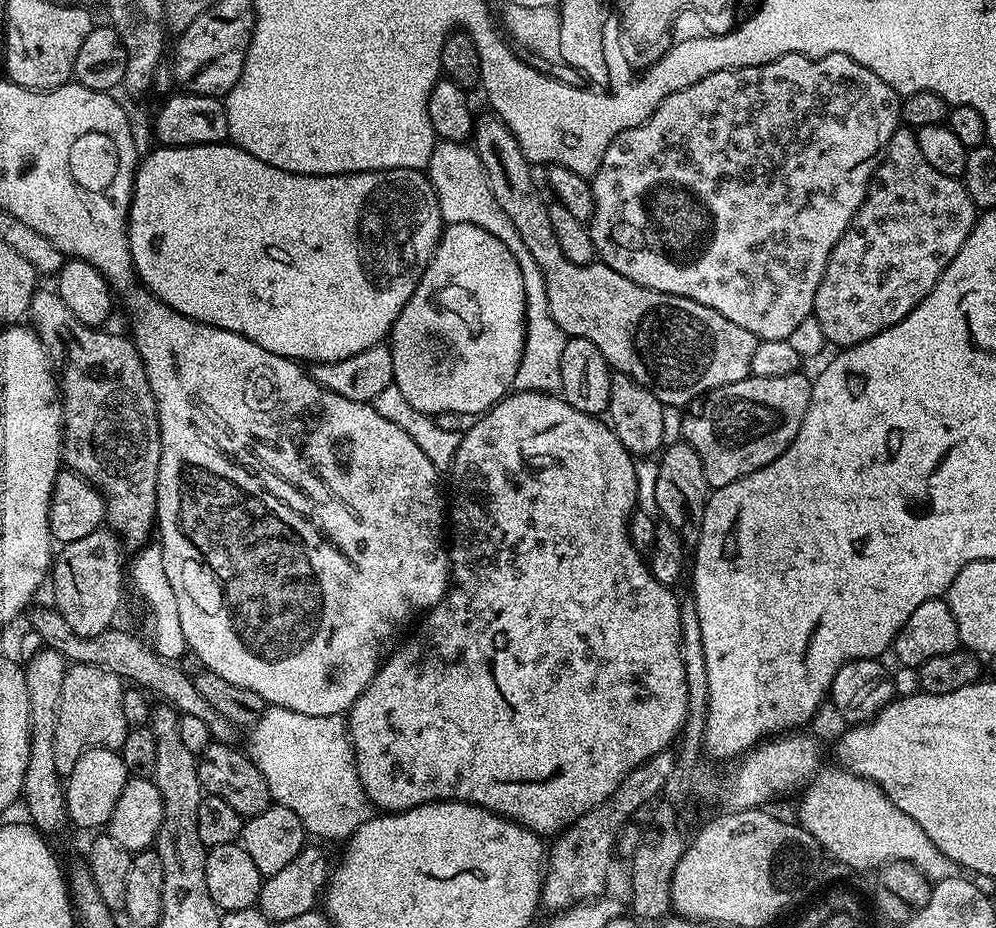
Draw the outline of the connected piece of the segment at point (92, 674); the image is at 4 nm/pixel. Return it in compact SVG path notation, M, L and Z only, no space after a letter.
M72 664L62 682L62 698L58 702L58 722L54 730L54 766L61 777L74 770L74 762L91 748L119 750L126 742L129 725L122 711L125 681L110 670L89 664Z

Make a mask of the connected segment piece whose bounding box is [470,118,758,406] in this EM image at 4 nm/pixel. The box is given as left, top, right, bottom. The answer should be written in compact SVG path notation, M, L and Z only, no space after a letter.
M489 118L475 121L470 140L490 182L490 194L494 194L494 202L498 202L498 206L502 206L506 213L506 218L514 222L518 238L522 238L534 262L538 262L538 270L542 270L542 279L546 282L546 299L550 301L550 314L554 314L554 322L558 322L565 337L577 336L594 342L594 346L602 350L602 358L606 358L609 368L631 376L634 382L646 386L646 390L650 390L654 398L658 398L663 404L687 406L714 388L724 388L728 384L748 379L752 371L750 358L754 358L758 343L750 330L742 330L742 326L730 322L730 318L722 318L722 314L718 314L718 310L710 306L702 306L690 298L636 284L606 263L570 262L570 258L562 254L558 238L554 238L554 226L550 226L548 213L549 201L544 200L535 178L532 177L533 165L522 154L518 138L510 134L501 120Z

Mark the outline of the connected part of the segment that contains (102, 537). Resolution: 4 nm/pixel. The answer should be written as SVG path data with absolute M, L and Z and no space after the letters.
M100 527L94 534L86 534L86 538L78 538L78 542L70 542L63 545L53 559L50 569L50 579L55 588L55 610L62 614L66 620L66 626L74 630L79 636L97 636L107 628L113 627L116 611L120 608L120 599L124 596L124 584L126 588L126 558L120 553L122 541L115 532L107 527Z

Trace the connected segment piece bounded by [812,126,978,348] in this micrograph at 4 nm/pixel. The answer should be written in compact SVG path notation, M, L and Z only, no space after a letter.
M907 126L897 127L890 142L884 147L883 157L872 176L872 183L868 185L862 206L834 246L826 274L822 274L812 315L816 316L822 328L825 341L829 345L849 348L902 322L902 318L906 318L906 314L910 314L910 310L914 310L914 306L918 306L922 298L930 294L944 273L944 268L950 266L958 250L962 250L977 219L977 206L963 183L955 176L942 174L942 170L934 170L934 166L926 162L922 150L918 150L915 131Z

